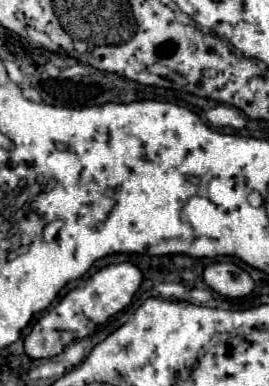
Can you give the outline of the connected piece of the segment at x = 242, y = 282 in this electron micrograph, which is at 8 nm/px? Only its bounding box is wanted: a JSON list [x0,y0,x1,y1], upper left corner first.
[203,262,253,298]

